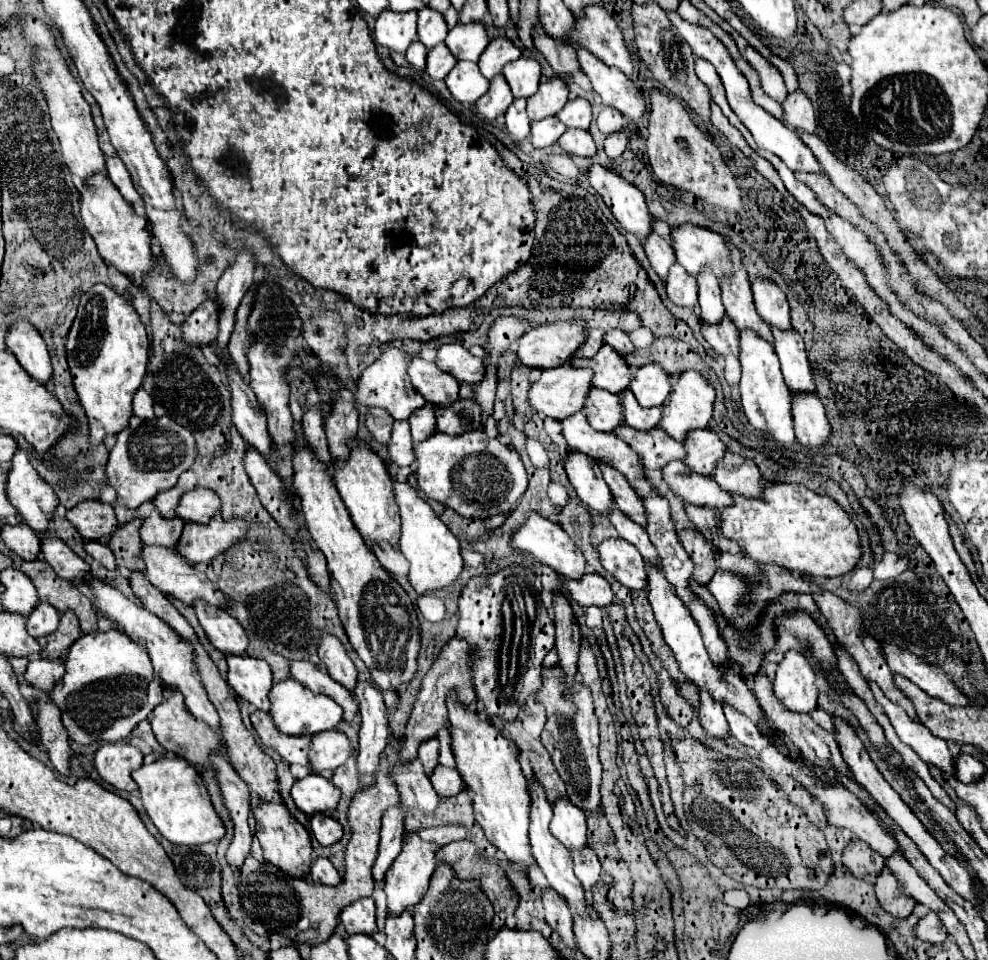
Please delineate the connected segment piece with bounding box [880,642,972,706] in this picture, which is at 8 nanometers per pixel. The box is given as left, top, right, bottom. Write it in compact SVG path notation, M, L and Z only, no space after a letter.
M880 644L886 662L892 672L904 674L908 680L912 680L916 686L920 686L926 694L944 700L950 706L968 706L972 704L972 698L968 698L942 668L936 664L930 664L928 660L922 660L920 656L914 656L912 652L906 652L904 648L898 648L896 644Z

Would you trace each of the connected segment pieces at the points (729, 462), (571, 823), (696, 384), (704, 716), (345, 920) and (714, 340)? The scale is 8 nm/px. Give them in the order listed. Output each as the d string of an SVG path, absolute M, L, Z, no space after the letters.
M728 452L724 460L718 462L712 478L728 492L746 498L762 498L762 474L750 458Z
M558 798L554 802L554 818L550 822L550 832L568 848L586 846L586 814L582 808L570 804L568 798Z
M686 370L678 384L672 386L668 400L662 404L660 426L674 438L684 440L694 428L706 428L712 418L716 392L700 372Z
M700 692L700 698L702 698L702 704L698 708L698 720L700 720L700 724L714 738L726 740L728 738L728 722L726 722L726 716L722 712L722 706L714 704L714 700L710 700L708 692Z
M372 898L356 900L354 904L350 904L342 910L340 920L342 920L342 926L344 926L346 934L362 932L362 934L372 936L378 930L376 916L374 916L374 900Z
M726 316L722 318L722 324L706 324L704 320L700 320L700 332L704 336L704 340L708 340L708 344L718 352L718 354L736 354L738 356L738 328L734 328L734 324L730 324L730 320L726 320Z

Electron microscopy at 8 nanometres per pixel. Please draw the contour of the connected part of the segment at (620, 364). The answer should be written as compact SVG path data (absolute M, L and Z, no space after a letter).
M602 346L592 360L586 360L586 358L572 360L572 366L576 366L576 368L592 366L592 370L594 370L592 384L598 388L604 388L612 394L626 390L630 380L634 378L634 370L626 364L622 354L618 354L610 346Z

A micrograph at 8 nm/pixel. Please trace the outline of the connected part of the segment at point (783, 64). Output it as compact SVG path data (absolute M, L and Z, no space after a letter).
M766 46L766 54L764 54L780 72L782 72L782 76L784 76L784 82L786 82L786 86L788 86L788 90L792 92L792 90L796 90L798 88L798 80L796 80L796 72L794 72L794 68L792 68L792 64L790 62L786 62L786 60L782 60L780 56L776 56L776 54L772 54L772 50Z

